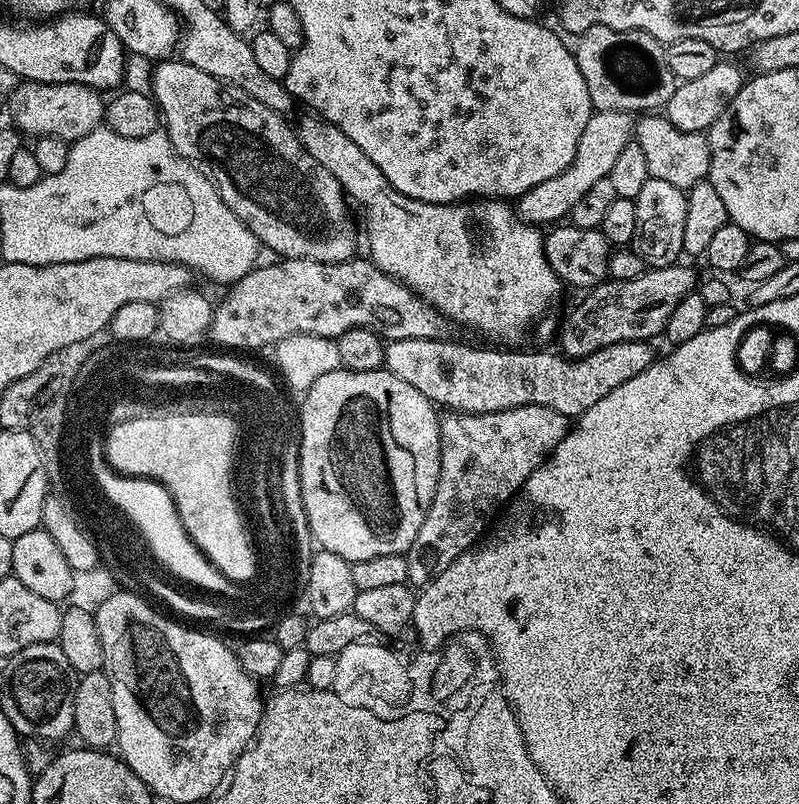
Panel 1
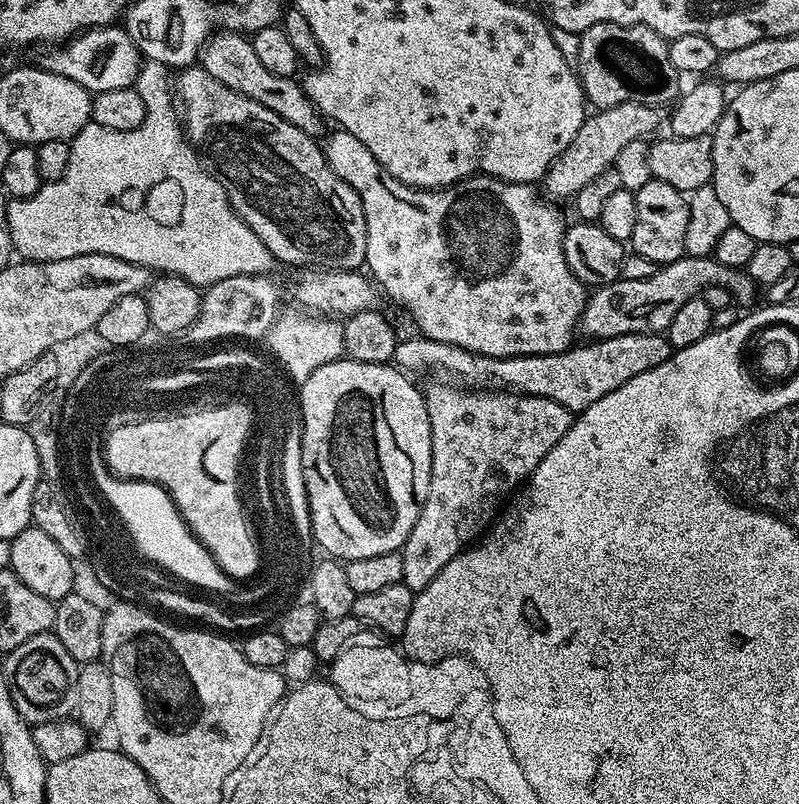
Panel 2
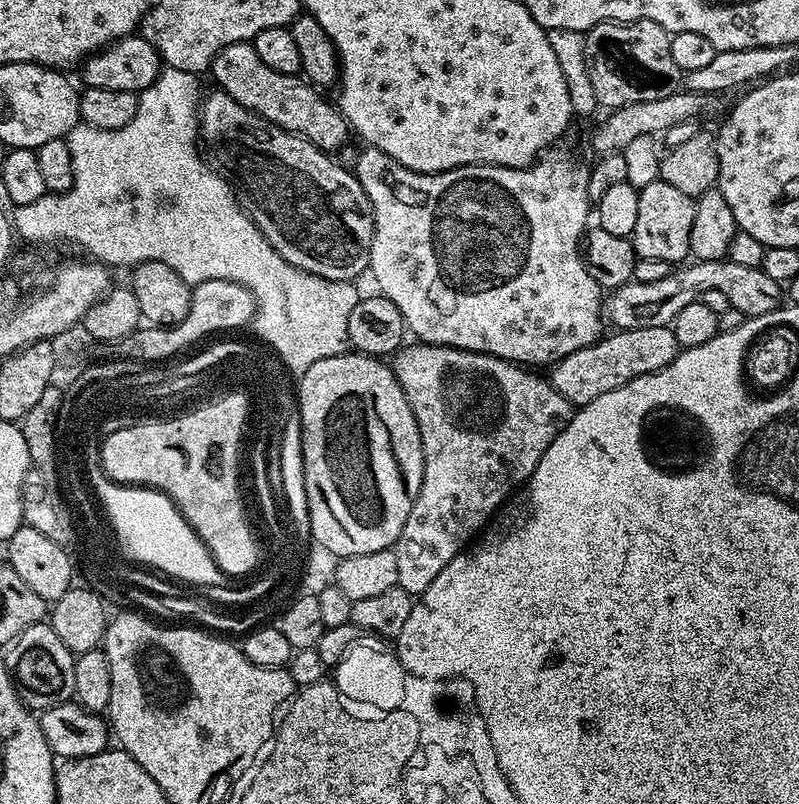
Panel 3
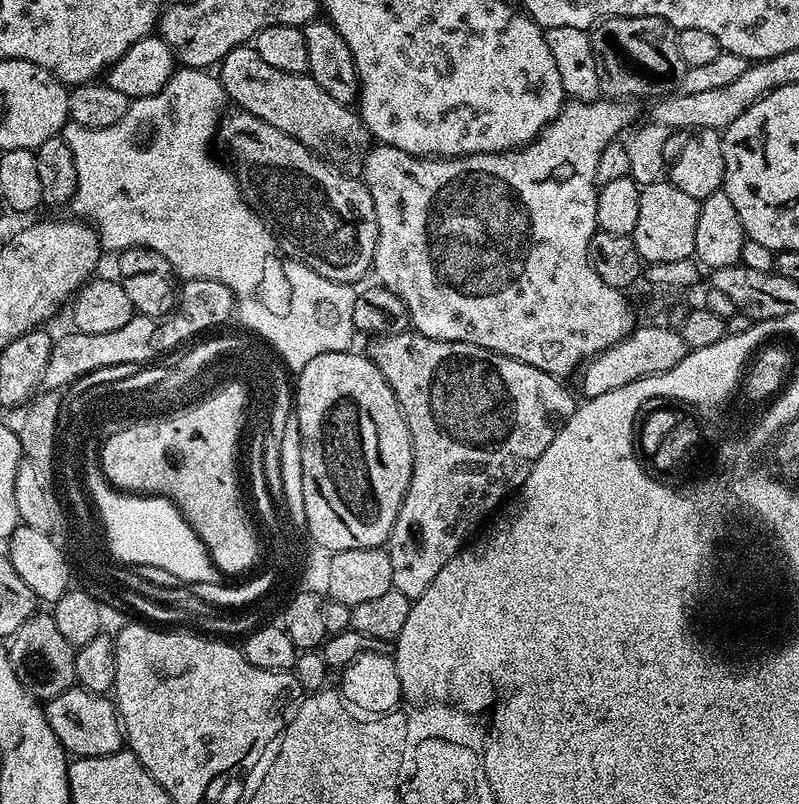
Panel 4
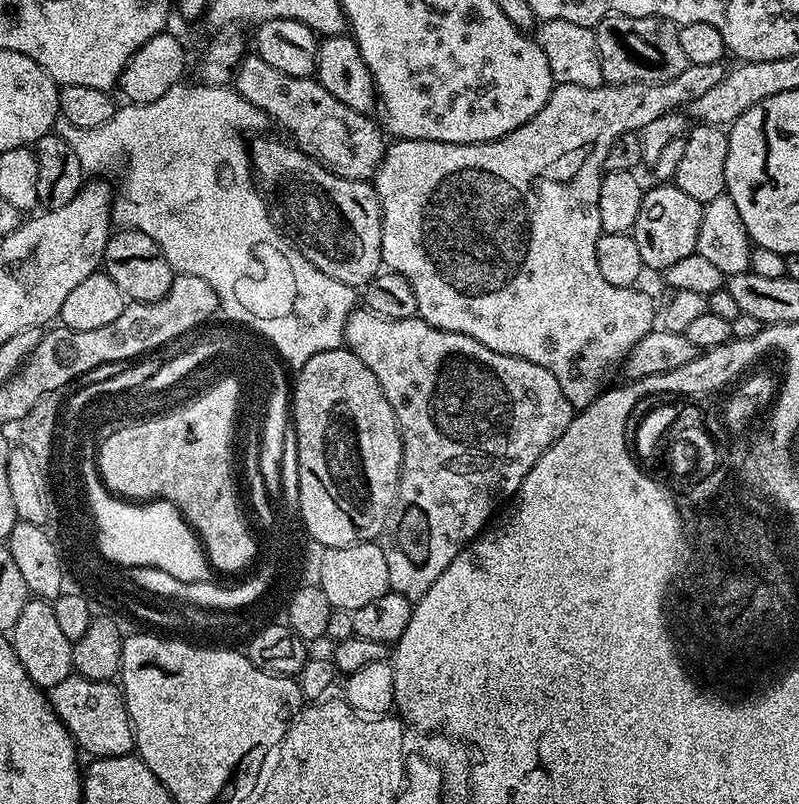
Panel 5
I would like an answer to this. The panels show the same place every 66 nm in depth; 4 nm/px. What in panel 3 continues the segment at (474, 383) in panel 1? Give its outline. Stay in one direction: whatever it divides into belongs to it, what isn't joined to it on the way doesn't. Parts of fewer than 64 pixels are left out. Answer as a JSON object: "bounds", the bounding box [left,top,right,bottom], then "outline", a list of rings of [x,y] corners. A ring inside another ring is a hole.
{"bounds":[550,326,681,406],"outline":[[[669,326],[621,328],[611,334],[582,350],[574,350],[574,354],[566,354],[566,358],[551,365],[550,381],[554,390],[574,406],[594,402],[594,398],[602,398],[602,394],[610,394],[610,390],[618,390],[618,386],[626,386],[642,374],[654,374],[670,366],[681,351]]]}

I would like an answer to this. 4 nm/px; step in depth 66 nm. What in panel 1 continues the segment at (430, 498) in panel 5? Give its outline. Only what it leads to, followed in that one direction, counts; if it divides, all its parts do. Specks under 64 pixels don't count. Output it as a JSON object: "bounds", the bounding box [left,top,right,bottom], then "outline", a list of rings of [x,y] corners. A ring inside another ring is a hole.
{"bounds":[406,404,569,586],"outline":[[[527,404],[497,412],[449,411],[440,421],[438,486],[434,490],[432,505],[428,507],[428,513],[422,522],[422,530],[418,530],[418,538],[414,538],[406,553],[408,584],[423,586],[430,583],[438,578],[438,574],[442,574],[442,570],[446,570],[446,566],[450,566],[450,562],[454,562],[454,558],[473,547],[485,535],[489,527],[488,519],[495,514],[496,508],[497,512],[503,509],[519,493],[530,474],[534,474],[534,470],[552,455],[569,431],[569,417],[546,406]]]}

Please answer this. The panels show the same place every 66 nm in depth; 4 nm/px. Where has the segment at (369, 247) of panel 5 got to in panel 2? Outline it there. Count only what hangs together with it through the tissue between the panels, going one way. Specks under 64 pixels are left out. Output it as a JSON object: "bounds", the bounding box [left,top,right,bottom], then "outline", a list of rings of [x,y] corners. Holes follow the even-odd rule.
{"bounds":[174,66,366,271],"outline":[[[203,66],[185,68],[177,76],[174,99],[188,143],[214,169],[230,206],[258,234],[273,261],[293,264],[296,270],[357,271],[366,261],[366,214],[352,186],[330,170],[323,147],[298,126],[278,118],[274,110],[266,110],[262,102],[222,86]]]}

